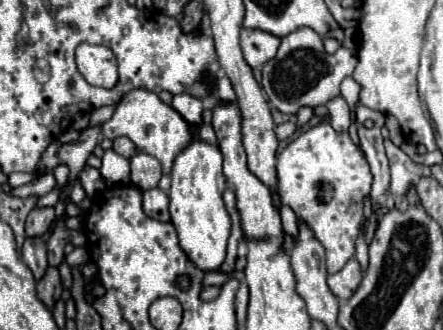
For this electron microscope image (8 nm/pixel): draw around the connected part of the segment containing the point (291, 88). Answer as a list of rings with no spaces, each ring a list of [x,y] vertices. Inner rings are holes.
[[[297,29],[295,33],[281,39],[275,59],[263,65],[261,85],[273,107],[277,107],[281,113],[295,115],[301,107],[317,107],[339,97],[339,85],[347,75],[353,73],[355,65],[355,51],[339,47],[333,55],[329,55],[323,47],[321,37],[313,29]]]

